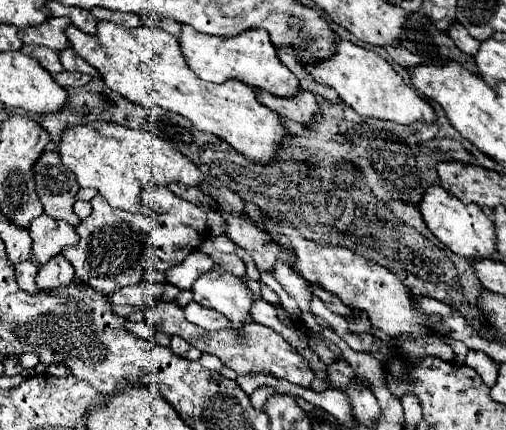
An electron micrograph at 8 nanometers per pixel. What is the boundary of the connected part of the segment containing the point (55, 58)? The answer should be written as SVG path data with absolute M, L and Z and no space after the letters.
M23 45L21 51L23 51L25 55L35 57L35 59L37 59L51 75L63 71L63 65L61 65L61 61L59 61L59 55L57 55L55 51L51 51L51 49L47 49L47 47L39 47L39 45L37 45L37 47L35 47L35 45Z

